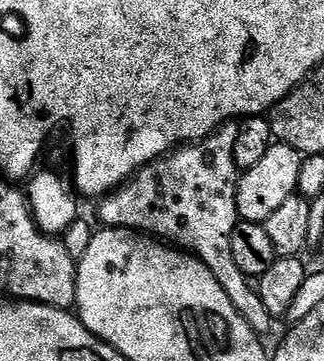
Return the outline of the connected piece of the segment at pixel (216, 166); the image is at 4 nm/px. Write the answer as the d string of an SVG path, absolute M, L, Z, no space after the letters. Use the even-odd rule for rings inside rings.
M238 121L226 122L200 142L188 142L141 167L118 190L98 199L97 206L104 227L154 236L201 259L205 268L217 276L217 284L225 288L225 296L229 296L245 324L249 324L255 334L267 336L273 325L272 316L265 304L261 304L252 279L237 268L237 259L229 244L229 236L233 236L233 228L241 220L237 212L241 172L237 164L233 164L233 143L237 140L238 127Z

